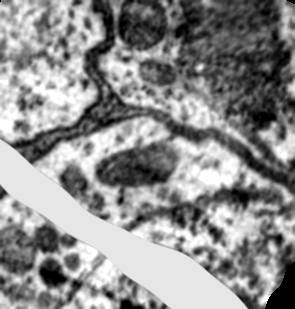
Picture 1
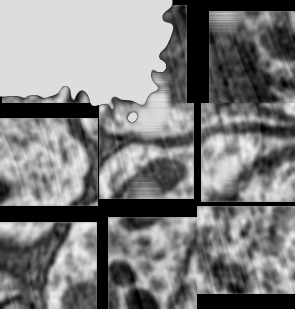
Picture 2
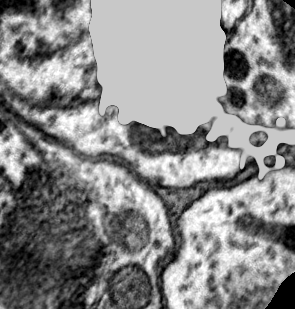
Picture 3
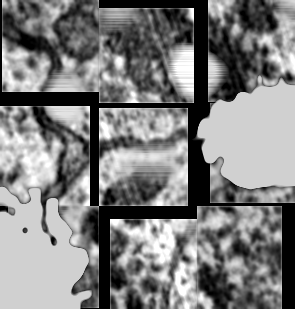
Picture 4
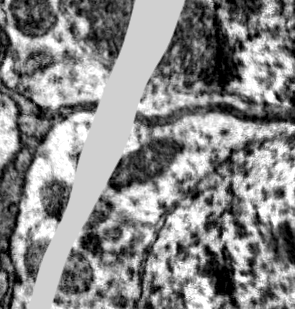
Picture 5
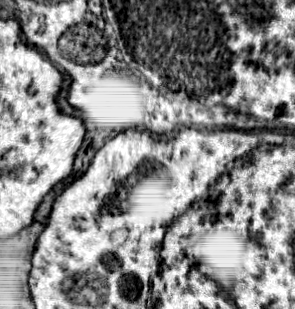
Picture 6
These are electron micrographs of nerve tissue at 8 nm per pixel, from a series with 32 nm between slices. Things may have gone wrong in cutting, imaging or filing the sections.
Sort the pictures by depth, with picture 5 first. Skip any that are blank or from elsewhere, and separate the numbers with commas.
5, 4, 1, 2, 6, 3

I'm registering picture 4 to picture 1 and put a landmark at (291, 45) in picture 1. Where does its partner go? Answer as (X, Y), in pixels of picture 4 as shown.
(224, 16)

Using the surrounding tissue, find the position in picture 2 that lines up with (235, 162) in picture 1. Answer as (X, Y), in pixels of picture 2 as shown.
(249, 140)

